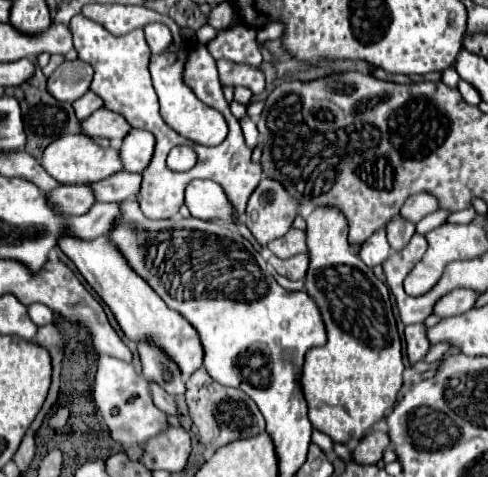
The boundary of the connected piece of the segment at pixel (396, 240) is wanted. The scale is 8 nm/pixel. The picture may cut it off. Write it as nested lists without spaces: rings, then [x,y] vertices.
[[[398,215],[388,223],[386,229],[388,229],[388,243],[390,243],[390,247],[392,247],[394,253],[402,251],[408,245],[408,241],[412,239],[412,235],[416,233],[414,225],[408,223],[408,221],[404,221],[404,219],[400,219]]]

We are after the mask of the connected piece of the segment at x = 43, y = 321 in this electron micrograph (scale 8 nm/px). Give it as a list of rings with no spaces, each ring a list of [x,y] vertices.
[[[40,303],[30,305],[30,307],[28,307],[28,315],[30,315],[32,323],[38,325],[38,327],[40,327],[40,325],[48,325],[48,323],[54,321],[54,313],[52,313],[46,305],[40,305]]]

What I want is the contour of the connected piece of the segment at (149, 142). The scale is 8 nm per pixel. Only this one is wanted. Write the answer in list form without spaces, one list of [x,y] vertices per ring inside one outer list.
[[[130,129],[120,147],[120,159],[124,169],[136,173],[144,171],[144,167],[150,163],[152,147],[154,147],[154,137],[148,131]]]

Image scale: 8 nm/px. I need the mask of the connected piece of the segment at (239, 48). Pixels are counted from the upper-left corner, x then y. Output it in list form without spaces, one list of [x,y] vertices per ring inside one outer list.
[[[234,25],[220,31],[212,41],[206,43],[214,59],[230,59],[236,63],[248,63],[260,67],[262,53],[256,43],[256,29],[246,25]]]

